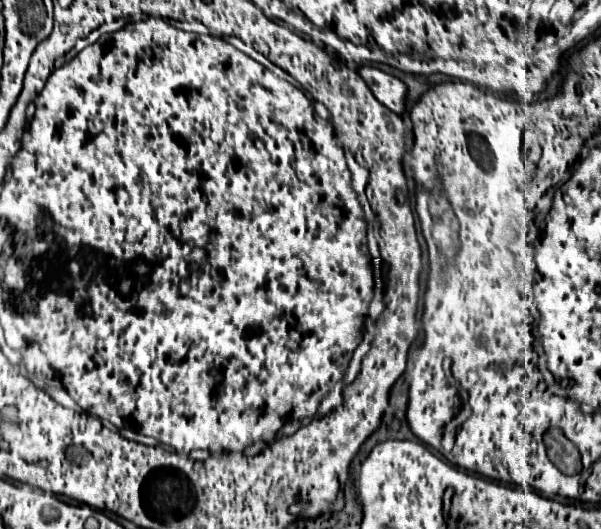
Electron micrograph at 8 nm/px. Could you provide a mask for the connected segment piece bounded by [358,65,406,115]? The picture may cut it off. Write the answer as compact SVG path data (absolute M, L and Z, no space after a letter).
M364 65L358 67L358 75L366 81L366 85L370 87L370 91L374 93L374 97L386 105L388 109L392 109L394 113L402 113L404 111L404 97L406 97L406 85L394 77L388 75L376 67Z

